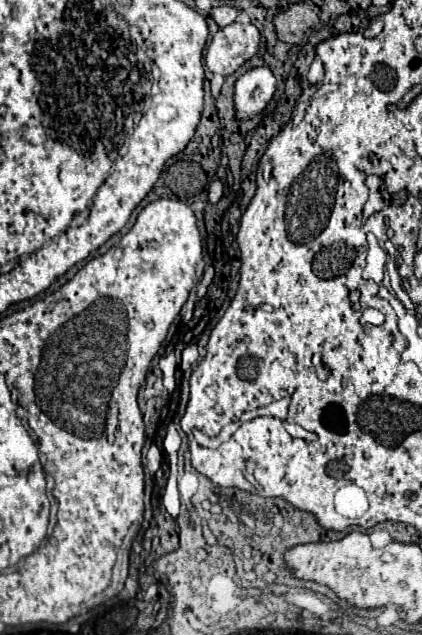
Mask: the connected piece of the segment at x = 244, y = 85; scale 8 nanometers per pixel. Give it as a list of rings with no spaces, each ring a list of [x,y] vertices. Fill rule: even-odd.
[[[268,65],[246,71],[234,87],[234,103],[238,119],[248,119],[260,113],[276,91],[276,79]]]

